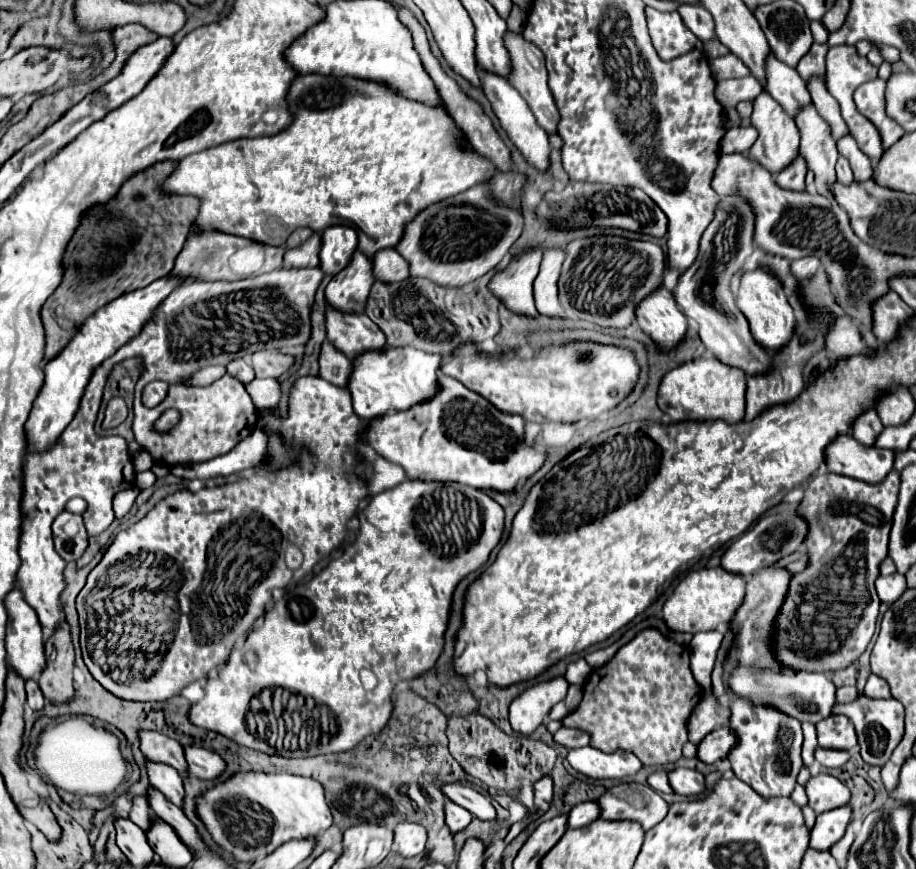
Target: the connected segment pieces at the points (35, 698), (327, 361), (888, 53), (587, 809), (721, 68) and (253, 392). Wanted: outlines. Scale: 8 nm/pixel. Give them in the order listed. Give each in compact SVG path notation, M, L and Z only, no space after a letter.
M27 680L25 690L27 690L27 704L33 710L41 710L43 708L43 694L41 694L41 688L39 688L37 680Z
M325 340L319 354L319 376L331 384L345 386L349 378L349 368L351 360L341 350L337 350L329 340Z
M873 44L873 46L879 50L879 54L883 56L885 62L897 62L899 60L899 50L897 48L885 46L885 44Z
M589 800L589 802L581 802L577 804L571 812L569 812L569 828L581 828L591 824L593 820L597 820L601 816L601 808L597 802Z
M731 52L727 56L719 56L715 60L709 60L709 66L711 66L715 80L725 80L725 78L735 78L735 76L751 76L751 70L745 68L741 58L737 58Z
M253 378L245 384L245 390L257 408L275 408L281 396L279 382L275 378Z

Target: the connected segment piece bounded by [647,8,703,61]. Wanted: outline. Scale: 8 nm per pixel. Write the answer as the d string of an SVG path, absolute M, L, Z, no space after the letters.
M647 8L647 20L653 36L653 46L664 61L681 56L689 50L703 50L703 43L685 28L681 16L677 12L659 12Z

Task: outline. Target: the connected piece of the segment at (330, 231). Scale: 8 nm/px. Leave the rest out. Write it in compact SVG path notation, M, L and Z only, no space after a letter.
M329 226L321 232L321 252L319 268L325 274L335 276L349 264L353 252L357 250L357 232L351 226Z

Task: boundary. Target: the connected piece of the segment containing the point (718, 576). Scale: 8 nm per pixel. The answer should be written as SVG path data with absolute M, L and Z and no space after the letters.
M701 568L689 572L663 604L663 620L673 632L705 632L725 628L745 598L745 578L723 568Z

